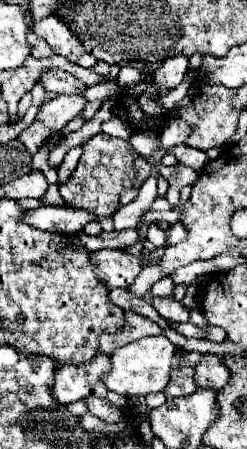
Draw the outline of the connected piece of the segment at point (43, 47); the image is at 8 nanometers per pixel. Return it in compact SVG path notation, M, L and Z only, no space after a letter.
M29 30L29 46L33 46L31 56L35 56L35 58L49 58L49 56L53 56L49 44L45 40L41 40L39 36L35 36L31 30Z

